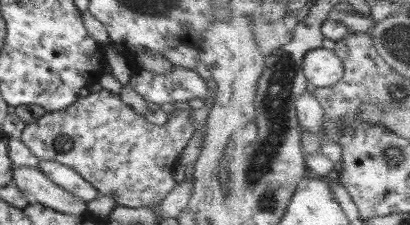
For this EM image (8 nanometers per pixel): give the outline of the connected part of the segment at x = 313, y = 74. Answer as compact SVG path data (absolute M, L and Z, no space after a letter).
M323 46L306 53L303 71L316 87L334 87L345 75L343 60Z

